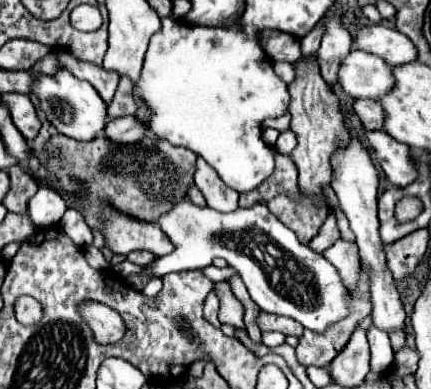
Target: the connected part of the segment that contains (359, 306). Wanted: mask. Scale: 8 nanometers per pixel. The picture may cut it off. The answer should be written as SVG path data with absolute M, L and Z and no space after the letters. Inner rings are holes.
M361 271L359 279L359 291L361 299L351 297L351 315L335 325L331 325L323 335L313 333L305 329L305 333L299 337L297 345L297 361L305 367L327 367L347 345L351 333L355 331L357 323L371 313L371 301L369 301L369 285L367 285L367 273Z

